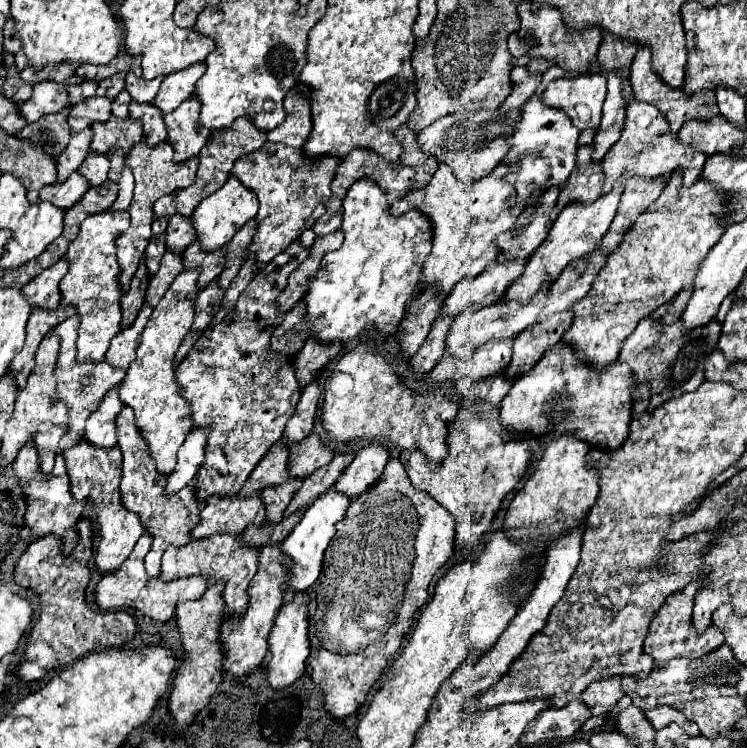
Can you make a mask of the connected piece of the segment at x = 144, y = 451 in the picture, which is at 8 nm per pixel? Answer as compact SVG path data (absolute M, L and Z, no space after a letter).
M126 406L118 414L116 422L118 422L118 444L124 454L124 468L122 468L124 478L120 484L122 504L128 510L138 512L146 530L154 536L152 548L146 554L146 570L148 570L148 576L158 576L160 558L162 558L166 546L168 544L184 546L184 544L188 544L188 540L192 540L192 528L196 528L196 520L200 520L200 502L196 500L196 492L194 492L192 484L184 486L176 494L164 492L164 484L166 484L168 476L160 474L158 468L154 466L154 460L148 454L148 442L144 440L144 436L140 436L140 428L136 428L136 418L134 418L132 408Z

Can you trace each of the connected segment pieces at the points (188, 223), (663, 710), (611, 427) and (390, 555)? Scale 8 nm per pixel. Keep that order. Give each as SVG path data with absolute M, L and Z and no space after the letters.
M172 216L166 228L166 244L172 252L184 252L196 236L192 236L192 220L184 216Z
M658 706L658 708L652 708L652 710L644 710L644 716L648 718L648 722L654 728L664 728L670 723L677 723L684 728L685 724L689 722L682 712L678 712L674 708L668 708L668 706Z
M558 342L550 346L540 362L520 376L510 392L500 402L500 422L506 430L512 430L516 434L564 434L572 432L574 436L580 436L580 440L588 442L596 448L618 448L628 438L628 428L632 420L632 388L634 388L636 376L628 364L620 364L620 360L614 360L606 368L594 368L588 360L582 360L574 346L566 342Z
M368 444L356 454L336 482L336 490L348 494L350 498L358 498L352 500L344 520L336 524L336 536L324 554L320 580L308 588L308 594L312 596L308 614L312 652L308 664L312 668L314 682L322 684L326 710L338 718L352 714L366 700L372 684L382 676L388 662L400 652L402 640L412 628L416 610L428 600L430 580L454 550L456 520L452 520L452 514L448 514L446 508L440 508L440 504L436 504L426 492L412 488L406 464L400 458L388 460L388 448Z

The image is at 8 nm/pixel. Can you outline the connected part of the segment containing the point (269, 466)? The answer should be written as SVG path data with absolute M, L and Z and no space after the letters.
M280 440L272 444L272 448L264 454L264 458L258 462L250 478L246 480L244 488L240 490L240 496L248 496L260 488L278 486L284 480L288 480L288 450Z

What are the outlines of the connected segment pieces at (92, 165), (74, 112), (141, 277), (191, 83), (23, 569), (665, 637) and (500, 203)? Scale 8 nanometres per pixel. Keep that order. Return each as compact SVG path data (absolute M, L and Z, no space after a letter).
M90 152L78 170L86 176L90 186L100 186L108 178L110 160L108 156L96 156L96 152Z
M106 96L84 98L70 108L68 122L74 132L92 126L94 122L106 122L112 116L112 100Z
M144 260L140 262L140 268L136 270L128 292L124 292L124 296L120 298L120 306L122 306L122 322L120 326L126 328L134 322L136 314L140 312L142 304L144 304L144 296L146 296L146 288L148 288L148 270L144 268Z
M194 64L184 72L174 72L162 80L160 92L154 98L154 104L164 112L172 112L180 102L184 102L190 94L194 94L198 78L206 72L206 64Z
M90 518L78 522L78 532L80 532L80 540L72 554L64 556L62 552L64 542L60 540L60 536L48 534L42 536L40 540L34 540L16 564L14 580L22 586L34 588L40 594L40 602L42 602L38 622L34 624L28 638L28 648L24 654L26 660L16 670L16 674L26 682L40 680L42 668L54 670L60 666L70 666L72 662L90 654L92 650L122 646L130 642L136 634L136 622L132 614L128 614L126 610L98 612L90 608L90 604L86 602L86 586L90 578L88 562L92 558L92 538L94 538L94 528Z
M696 580L692 584L688 584L680 594L672 596L666 600L664 608L660 608L650 624L650 632L644 640L644 652L650 654L656 664L666 664L670 658L676 658L676 656L684 656L684 658L698 658L702 654L708 654L710 650L718 648L724 644L724 634L714 626L710 624L702 634L696 632L694 624L692 624L692 608L694 608L694 596L696 592L702 588L702 582Z
M440 164L428 186L424 188L412 188L408 194L400 196L392 204L392 214L400 216L408 208L422 210L432 226L434 226L434 240L432 240L432 254L424 262L424 270L420 276L420 288L428 288L438 284L442 294L448 294L454 284L462 278L474 278L478 276L488 264L494 264L500 248L496 246L496 238L502 232L512 232L514 236L520 234L524 228L516 228L518 218L534 206L534 202L544 194L544 188L534 188L532 194L524 200L524 204L518 204L518 196L512 184L506 184L502 176L516 172L518 164L498 164L488 176L464 184L462 180L456 180L452 168L448 164Z

